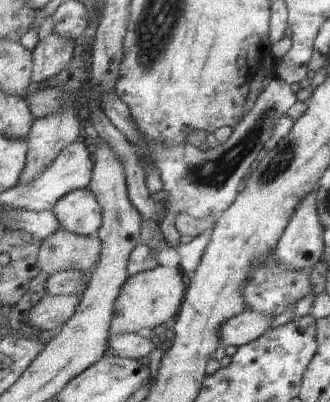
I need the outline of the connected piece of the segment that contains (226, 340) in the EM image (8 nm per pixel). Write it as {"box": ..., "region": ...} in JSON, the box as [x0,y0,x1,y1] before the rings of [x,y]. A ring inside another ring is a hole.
{"box":[220,310,274,350],"region":[[[249,310],[233,316],[220,327],[221,347],[234,346],[239,350],[244,345],[258,340],[271,330],[274,318]]]}

